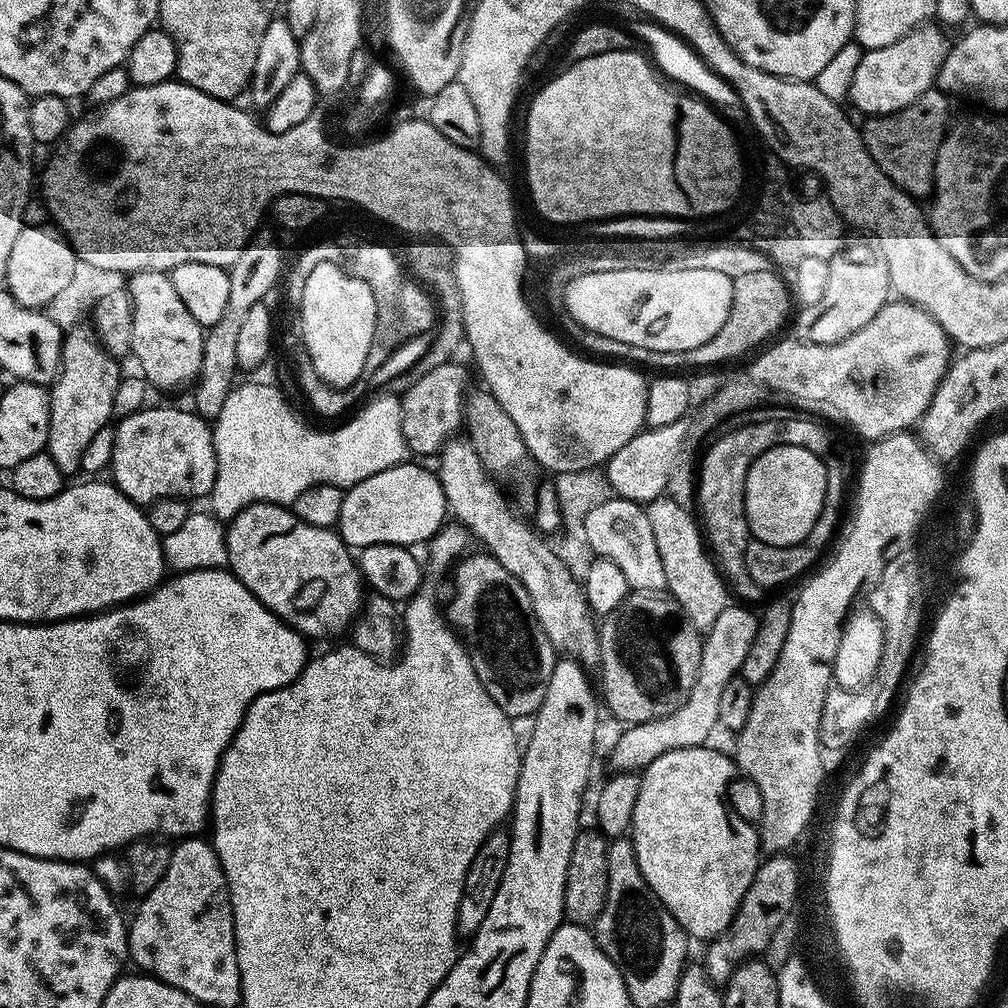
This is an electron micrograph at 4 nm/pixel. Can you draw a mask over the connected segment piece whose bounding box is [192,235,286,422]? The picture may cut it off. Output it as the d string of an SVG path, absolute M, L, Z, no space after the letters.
M257 235L244 249L238 254L238 258L233 262L232 267L228 269L228 277L230 278L230 299L226 302L226 312L222 314L222 318L218 318L218 322L214 322L212 328L207 329L204 333L204 345L202 346L202 366L200 367L200 375L194 381L194 389L192 400L196 415L201 416L203 420L212 422L222 410L222 402L226 402L226 398L232 393L234 385L237 383L238 377L238 330L242 327L242 321L246 318L246 310L250 310L254 305L261 303L265 299L264 295L275 286L280 280L280 271L285 271L286 264L280 261L280 248L268 236Z

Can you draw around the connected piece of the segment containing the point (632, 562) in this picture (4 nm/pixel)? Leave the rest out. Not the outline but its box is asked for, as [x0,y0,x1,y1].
[582,498,668,594]

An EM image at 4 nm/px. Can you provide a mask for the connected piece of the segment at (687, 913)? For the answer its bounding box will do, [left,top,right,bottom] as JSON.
[630,746,762,941]

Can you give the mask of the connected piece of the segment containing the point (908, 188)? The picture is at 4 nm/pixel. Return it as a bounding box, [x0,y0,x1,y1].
[863,86,950,198]

